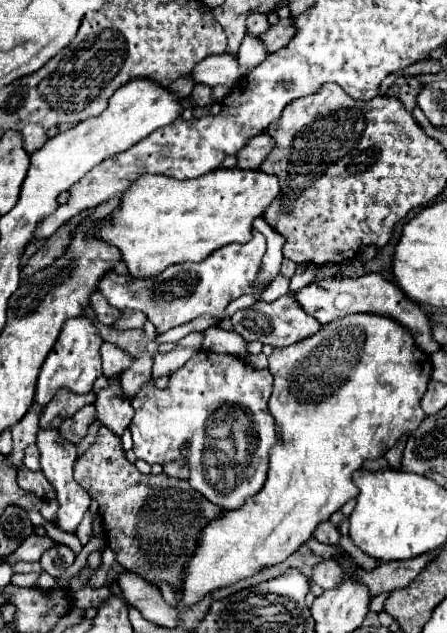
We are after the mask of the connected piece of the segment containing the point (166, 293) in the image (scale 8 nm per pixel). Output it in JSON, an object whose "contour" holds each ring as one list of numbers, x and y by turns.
{"contour":[[254,231,252,241,240,245,232,243,210,253,200,263,178,263,166,267,156,277,134,279,130,275,116,275,110,271,98,285,98,291,116,309,138,309,148,315,158,333,166,333,172,327,184,325,196,317,212,315,218,319,226,317,226,307,240,295,262,295,264,287,256,287,256,279,266,253,264,235]]}

